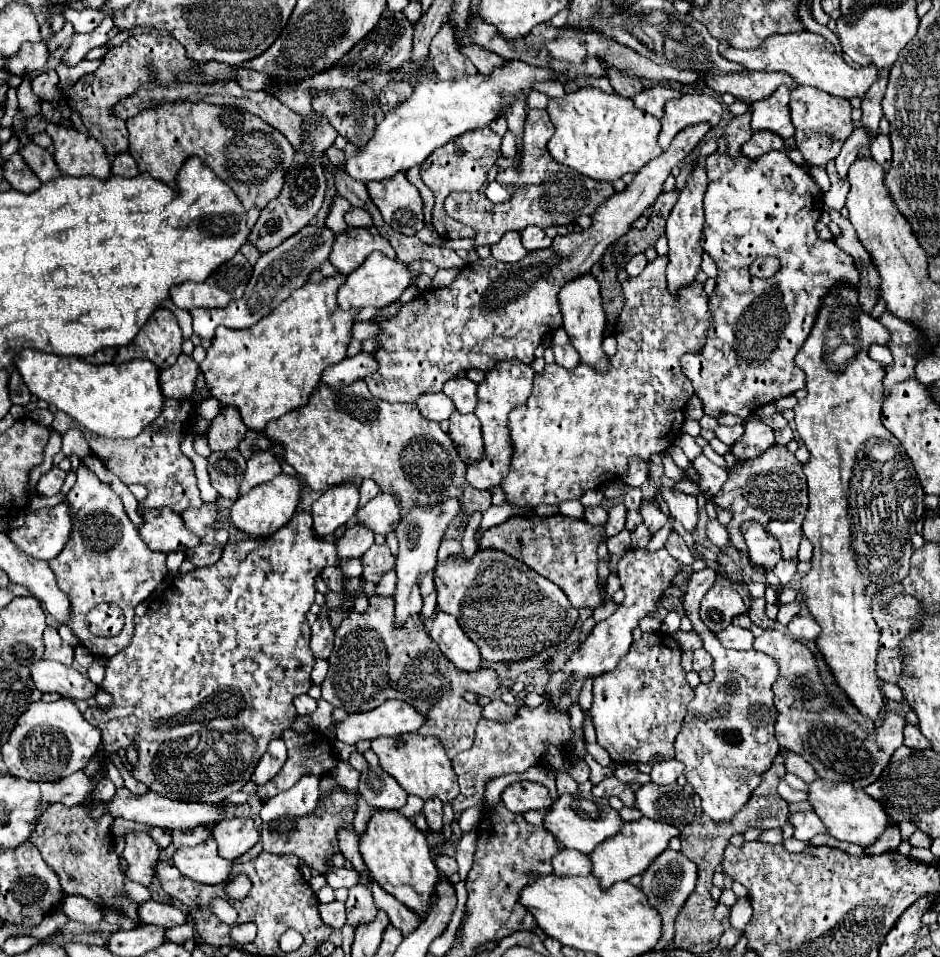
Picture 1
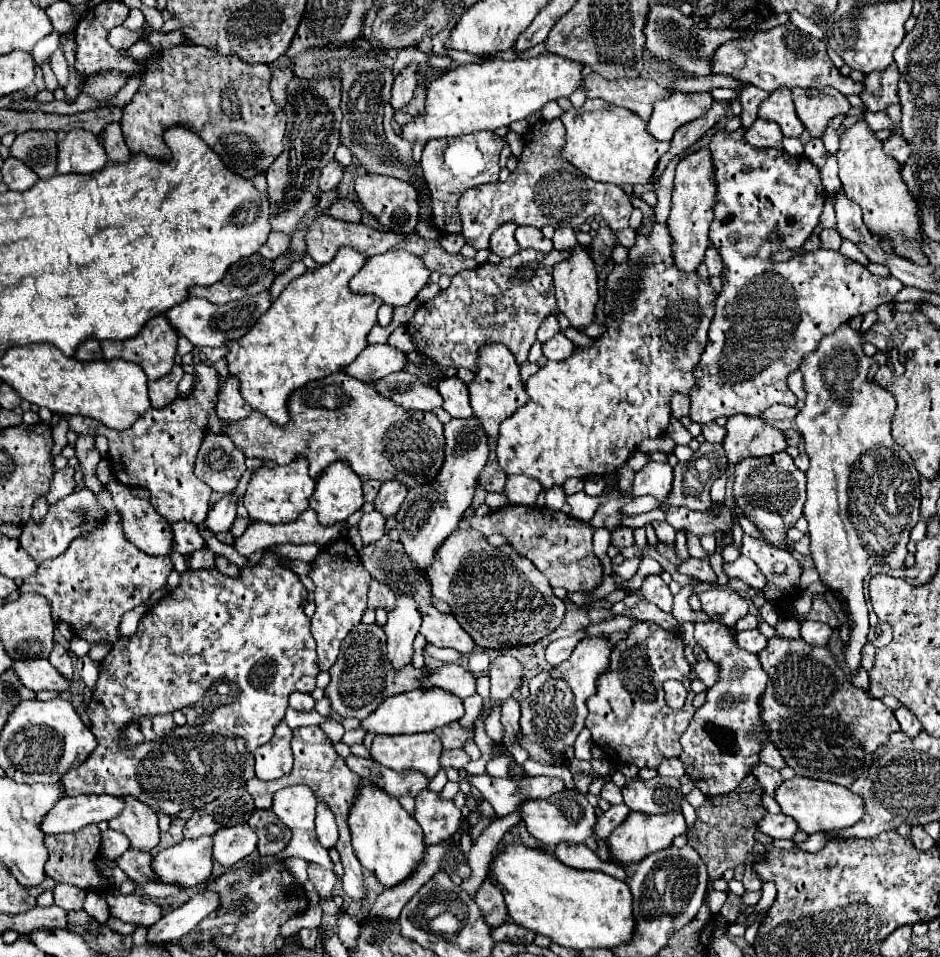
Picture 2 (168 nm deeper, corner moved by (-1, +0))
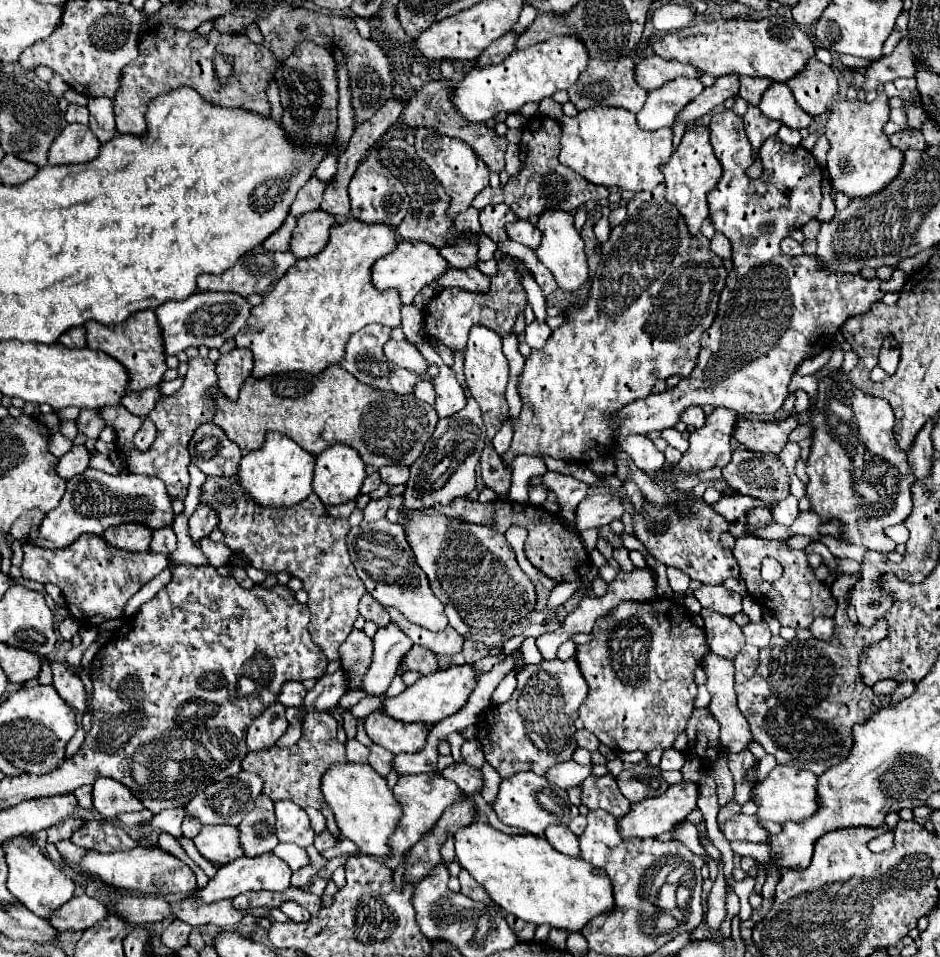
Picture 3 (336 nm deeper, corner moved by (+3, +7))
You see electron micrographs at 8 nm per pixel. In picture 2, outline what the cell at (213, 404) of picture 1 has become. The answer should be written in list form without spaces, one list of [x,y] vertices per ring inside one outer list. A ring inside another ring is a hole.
[[[346,373],[328,375],[320,381],[312,381],[306,387],[300,387],[298,391],[292,391],[288,399],[288,415],[290,421],[286,425],[274,425],[260,411],[252,411],[248,419],[242,419],[240,423],[226,423],[224,427],[213,409],[208,416],[208,429],[212,429],[212,433],[228,435],[246,457],[260,457],[264,461],[286,465],[298,455],[306,455],[310,461],[310,475],[314,479],[318,479],[332,461],[344,459],[360,477],[376,479],[380,483],[388,479],[398,479],[408,487],[414,487],[434,479],[444,463],[444,431],[434,413],[404,409],[388,397],[378,395],[368,383],[358,381]]]

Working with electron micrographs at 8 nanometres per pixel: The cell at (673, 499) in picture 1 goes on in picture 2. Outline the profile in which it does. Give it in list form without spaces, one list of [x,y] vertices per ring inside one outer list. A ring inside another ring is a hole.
[[[648,461],[638,473],[632,483],[632,489],[628,493],[622,493],[618,483],[614,483],[612,477],[606,477],[604,481],[606,489],[616,489],[622,497],[640,497],[640,495],[654,495],[658,501],[666,499],[672,487],[672,467],[668,463],[656,463]]]

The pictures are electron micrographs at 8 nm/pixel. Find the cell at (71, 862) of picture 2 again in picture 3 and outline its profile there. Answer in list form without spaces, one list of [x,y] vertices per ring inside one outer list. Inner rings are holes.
[[[68,818],[68,820],[56,824],[54,828],[46,830],[46,832],[48,832],[48,842],[50,842],[50,844],[56,844],[56,842],[60,842],[60,840],[70,840],[72,834],[74,834],[74,830],[82,828],[84,824],[86,824],[84,818]]]

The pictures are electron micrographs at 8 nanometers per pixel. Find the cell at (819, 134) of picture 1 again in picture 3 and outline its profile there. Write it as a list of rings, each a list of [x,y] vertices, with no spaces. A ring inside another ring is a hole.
[[[812,58],[806,70],[790,78],[786,84],[792,88],[798,106],[812,118],[822,116],[838,94],[836,74],[818,58]]]

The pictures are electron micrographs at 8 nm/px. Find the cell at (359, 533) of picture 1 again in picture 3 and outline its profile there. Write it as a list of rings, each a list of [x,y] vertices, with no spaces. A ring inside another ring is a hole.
[[[386,496],[386,498],[380,498],[380,500],[370,500],[368,506],[364,508],[364,520],[366,522],[380,520],[380,518],[386,516],[386,510],[388,508],[392,508],[392,506],[400,508],[400,504],[402,504],[402,496],[396,496],[396,498]]]

